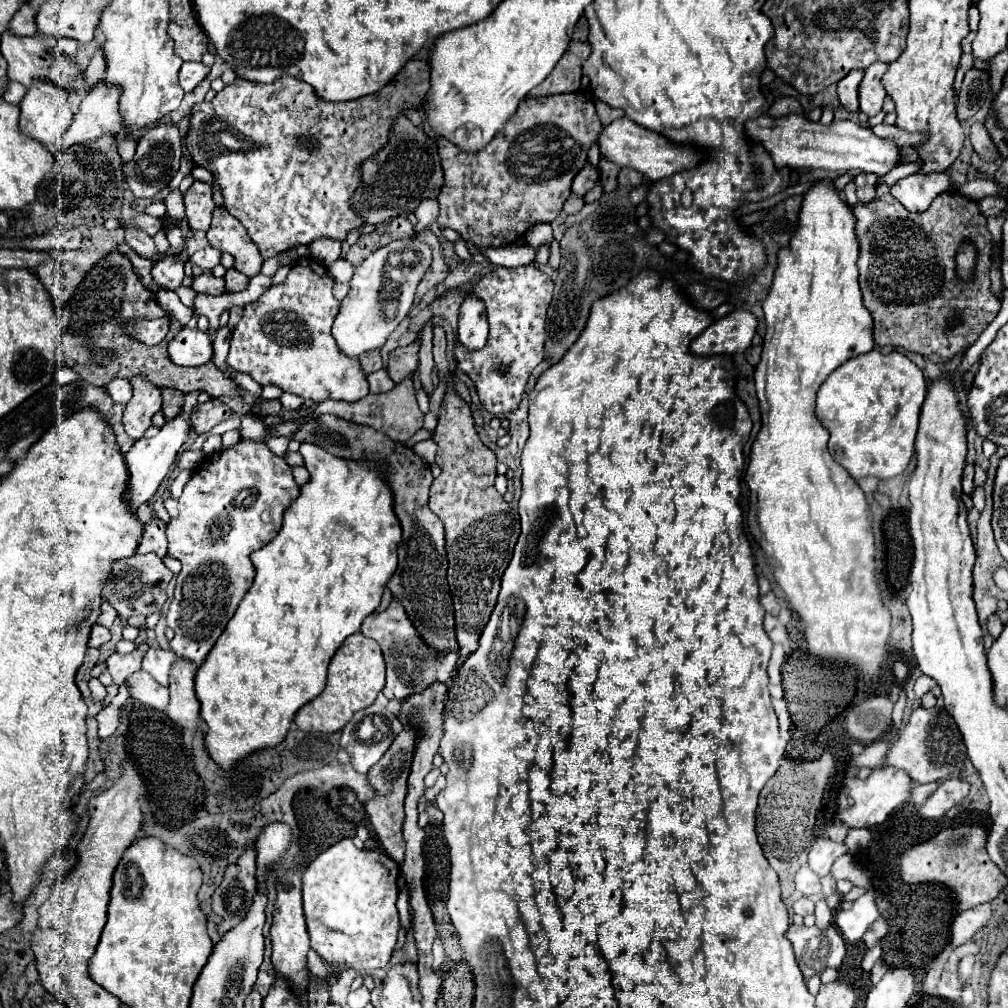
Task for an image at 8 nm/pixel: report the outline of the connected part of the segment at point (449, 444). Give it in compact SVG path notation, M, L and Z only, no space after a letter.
M448 389L446 399L444 399L444 403L442 403L442 407L440 407L440 419L438 419L438 427L436 427L432 439L434 439L436 445L438 445L438 451L436 451L436 465L442 469L442 473L432 481L432 487L430 487L430 509L442 519L442 523L444 523L444 527L446 527L446 551L448 551L448 577L446 577L446 579L448 579L448 587L450 587L452 603L454 603L456 641L458 641L458 663L456 663L456 671L458 671L458 667L466 661L466 657L478 649L478 639L480 639L480 635L482 635L482 629L486 627L486 623L488 623L488 619L490 619L490 615L492 615L492 609L494 609L494 605L496 605L496 597L498 597L498 591L500 591L500 577L502 577L504 569L508 567L508 563L510 563L510 559L512 559L514 545L516 545L516 541L518 541L520 517L518 517L518 509L516 509L514 505L506 503L504 497L496 491L496 487L494 487L494 479L496 479L496 455L494 455L492 449L488 449L488 447L480 441L480 437L478 437L478 433L476 433L476 429L474 429L474 419L472 419L472 415L470 415L470 407L468 407L452 389Z

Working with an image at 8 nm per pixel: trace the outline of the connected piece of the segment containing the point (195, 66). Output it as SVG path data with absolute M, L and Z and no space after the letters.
M184 63L182 69L180 69L180 85L182 85L182 89L186 93L192 91L208 73L210 73L210 67L206 67L204 63Z

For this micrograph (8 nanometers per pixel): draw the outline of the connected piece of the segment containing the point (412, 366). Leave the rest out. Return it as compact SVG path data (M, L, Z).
M418 341L410 347L396 347L390 353L388 375L394 383L400 383L404 377L414 375L418 367Z

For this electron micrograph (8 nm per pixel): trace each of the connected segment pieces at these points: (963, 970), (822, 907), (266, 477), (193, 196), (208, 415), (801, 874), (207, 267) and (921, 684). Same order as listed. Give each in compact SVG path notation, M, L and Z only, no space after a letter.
M966 956L960 961L958 965L958 971L959 977L963 982L965 982L971 975L974 964L975 956Z
M824 899L816 903L816 913L814 915L816 915L816 927L820 931L826 931L830 927L830 923L832 923L832 911L826 907Z
M240 441L230 449L218 451L218 455L212 455L190 477L182 497L178 499L180 513L166 527L168 553L182 563L182 571L176 579L178 583L174 599L168 609L168 627L176 631L176 637L170 641L170 647L178 657L194 661L196 665L204 663L208 651L222 635L226 623L232 619L238 603L254 581L256 571L250 561L250 555L276 537L282 527L284 511L298 495L300 487L294 485L290 465L282 457L274 455L266 447L266 443L260 441Z
M194 181L192 187L184 193L186 219L192 229L206 231L210 227L210 217L214 211L212 187L204 181Z
M210 399L202 405L196 405L190 413L190 421L192 421L192 429L196 433L206 433L210 431L214 425L218 425L220 421L230 417L230 409L220 401L220 399Z
M804 865L796 873L794 883L796 883L796 891L800 891L806 897L814 897L814 895L820 893L820 879L818 879L818 875L812 873L812 869L808 865Z
M206 247L206 249L196 251L196 253L190 257L190 261L192 261L194 265L198 265L200 269L204 269L204 271L212 271L212 269L220 263L220 251L214 249L214 247Z
M920 675L920 677L916 679L916 685L914 685L914 693L916 693L916 697L922 697L924 693L932 691L934 687L936 687L936 681L934 681L932 677L928 677L928 675Z

